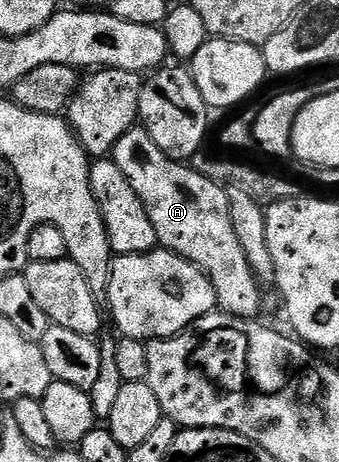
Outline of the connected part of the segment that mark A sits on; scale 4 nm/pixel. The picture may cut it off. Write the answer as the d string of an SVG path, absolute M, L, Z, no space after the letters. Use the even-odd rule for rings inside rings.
M139 124L133 126L130 132L126 132L122 140L118 140L110 157L118 164L118 168L122 168L122 172L126 172L130 188L138 192L138 200L142 200L150 216L150 224L154 224L157 243L163 249L171 250L173 254L193 262L199 270L203 270L208 275L216 293L216 305L223 313L233 314L236 318L255 319L259 315L256 313L260 310L262 287L248 266L246 254L242 252L242 244L238 244L238 236L234 236L234 227L230 224L228 211L227 189L219 186L217 182L206 180L206 176L199 174L191 165L174 158L167 158L162 148L158 148L158 144L150 140L150 136Z

